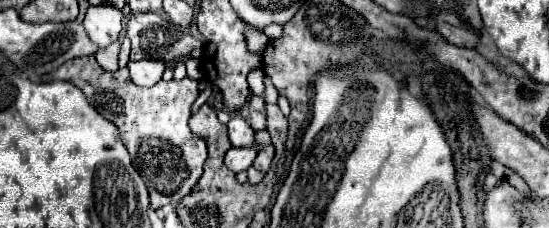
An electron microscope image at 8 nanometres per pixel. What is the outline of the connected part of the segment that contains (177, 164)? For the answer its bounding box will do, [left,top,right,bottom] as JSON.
[42,57,208,209]

